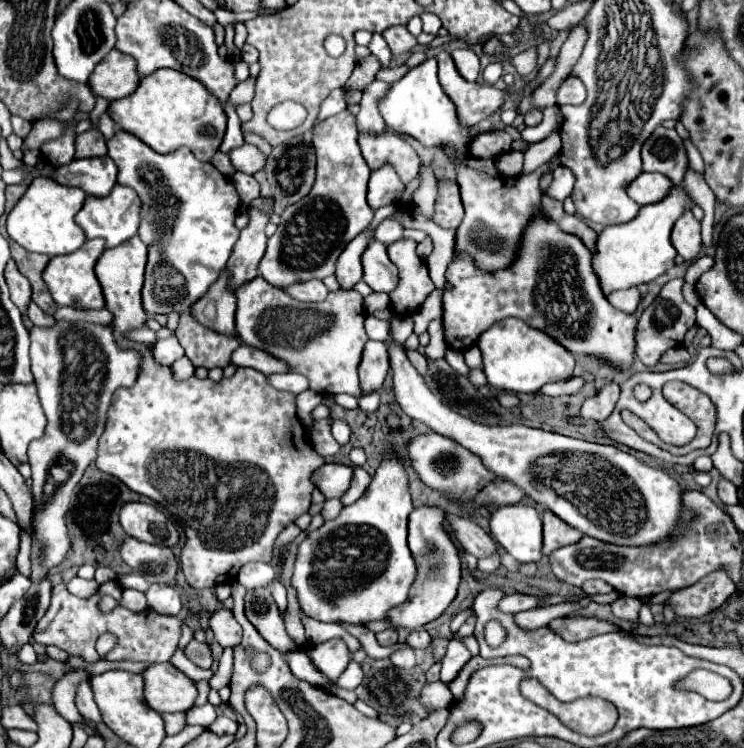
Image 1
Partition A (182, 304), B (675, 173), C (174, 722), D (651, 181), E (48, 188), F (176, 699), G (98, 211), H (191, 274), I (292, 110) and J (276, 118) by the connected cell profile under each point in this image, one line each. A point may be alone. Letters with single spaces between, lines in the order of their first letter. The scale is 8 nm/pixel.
A H
B
C
D
E
F
G
I J

